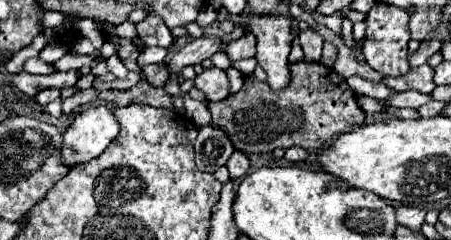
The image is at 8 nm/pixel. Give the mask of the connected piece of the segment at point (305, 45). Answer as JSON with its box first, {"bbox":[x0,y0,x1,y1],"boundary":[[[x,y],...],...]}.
{"bbox":[298,28,324,62],"boundary":[[[308,28],[308,30],[300,32],[298,42],[300,42],[302,50],[304,50],[304,58],[306,58],[306,62],[318,62],[318,60],[320,60],[324,40],[322,40],[322,36],[320,36],[318,32],[314,32],[314,30]]]}

